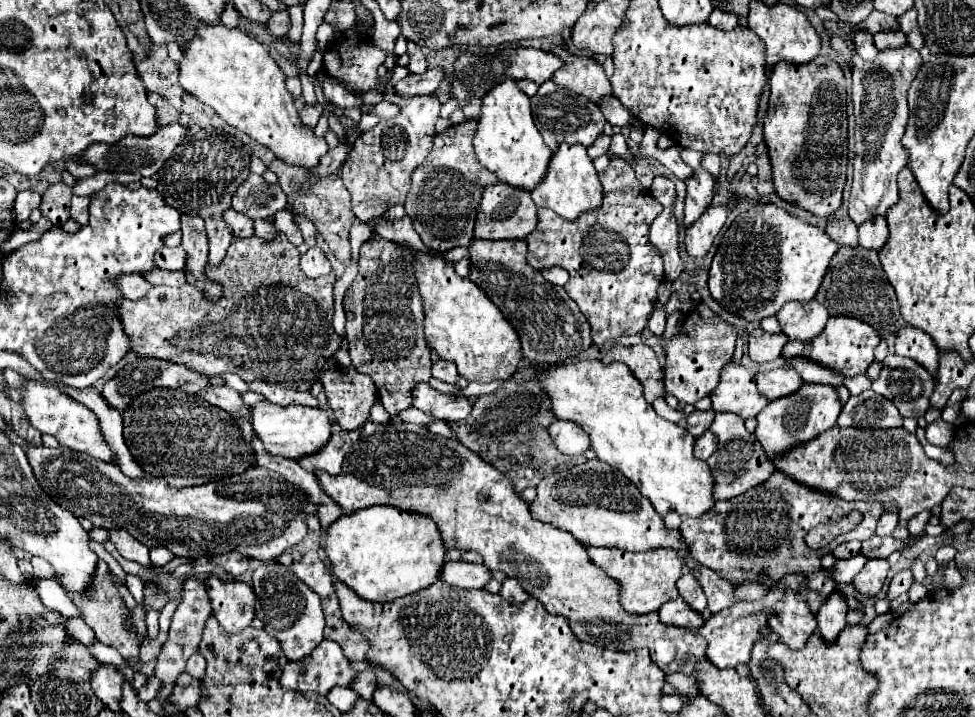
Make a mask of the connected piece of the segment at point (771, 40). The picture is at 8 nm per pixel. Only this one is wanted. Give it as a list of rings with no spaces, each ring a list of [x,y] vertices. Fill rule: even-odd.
[[[753,1],[747,21],[749,21],[749,29],[755,35],[759,35],[759,39],[765,43],[765,67],[773,67],[779,61],[785,61],[791,65],[805,65],[819,55],[819,49],[821,49],[819,35],[815,33],[807,17],[789,5],[777,3],[775,7],[765,7],[761,1]]]

